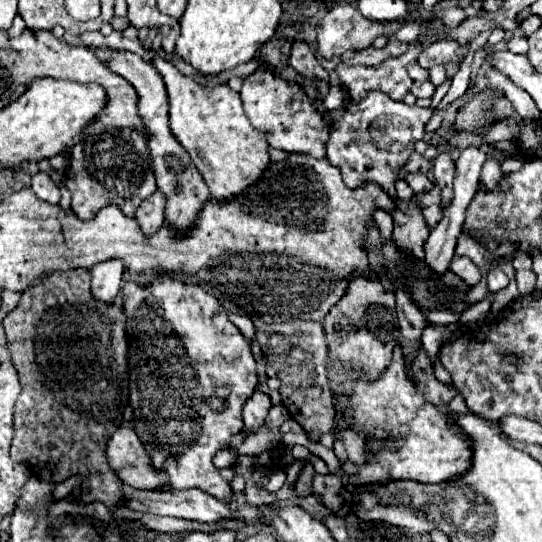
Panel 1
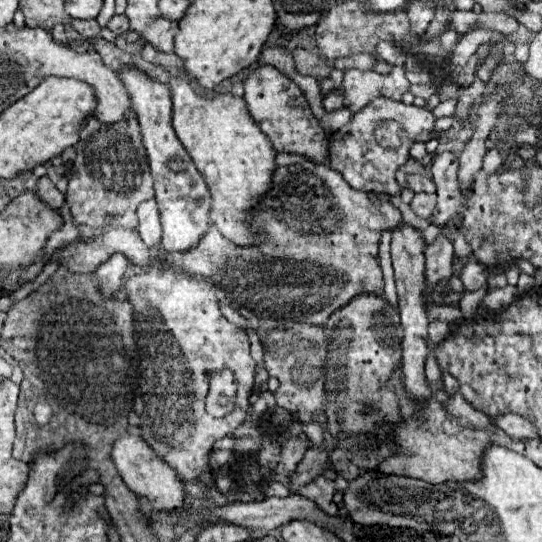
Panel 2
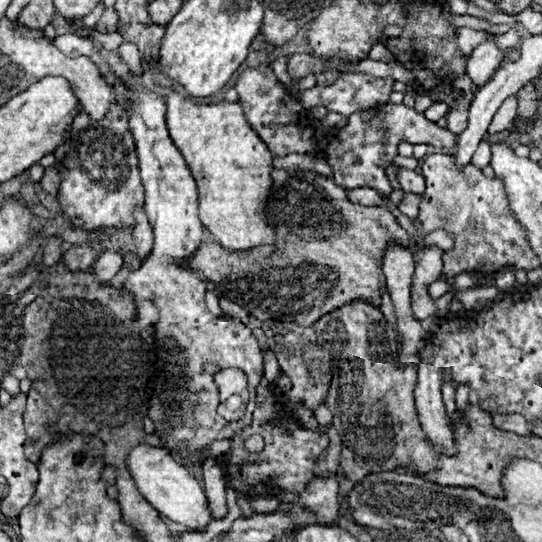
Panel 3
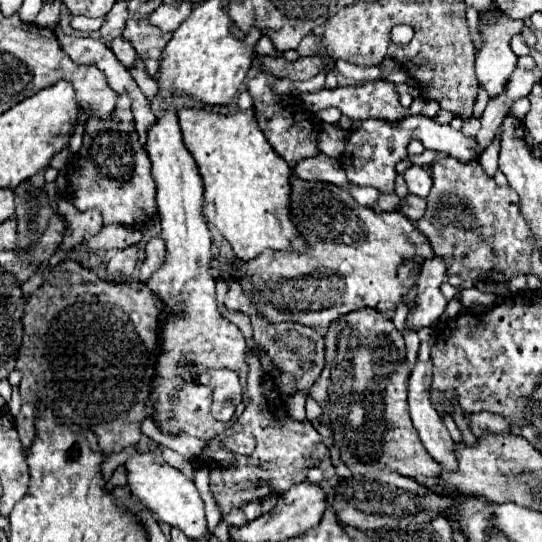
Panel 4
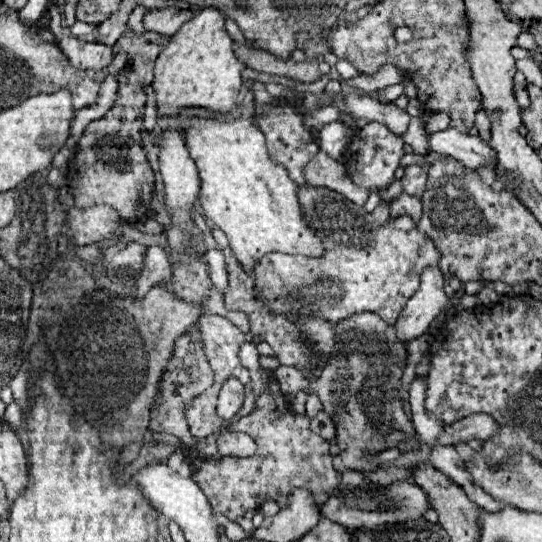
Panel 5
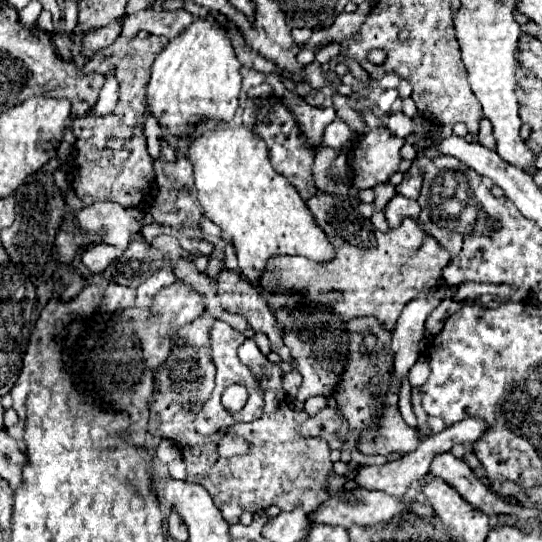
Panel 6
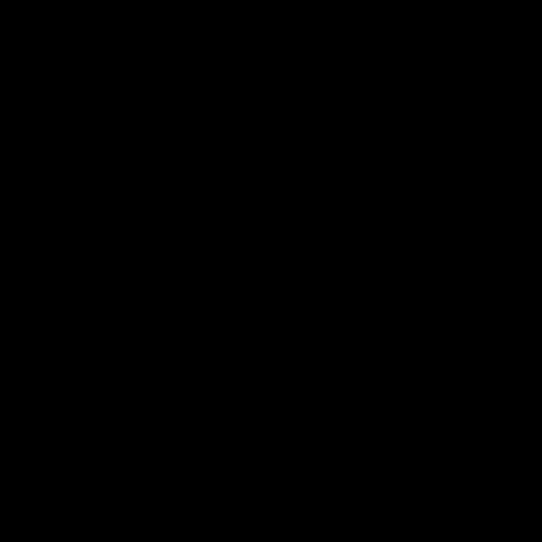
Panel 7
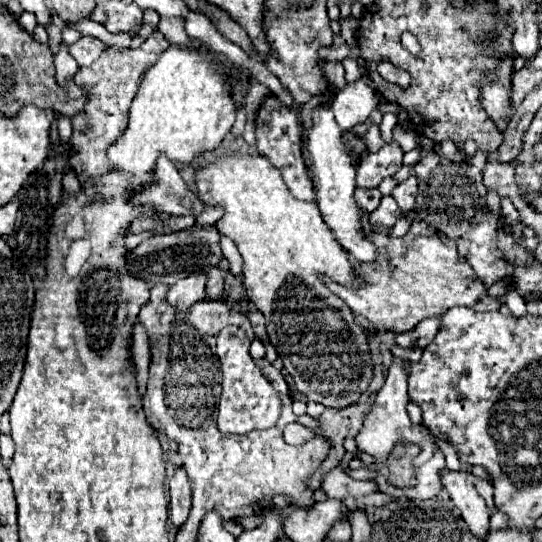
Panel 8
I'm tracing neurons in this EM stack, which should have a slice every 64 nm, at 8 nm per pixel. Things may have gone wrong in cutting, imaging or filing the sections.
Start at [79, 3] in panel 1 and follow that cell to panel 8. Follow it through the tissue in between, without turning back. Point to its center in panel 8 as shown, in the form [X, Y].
[120, 16]

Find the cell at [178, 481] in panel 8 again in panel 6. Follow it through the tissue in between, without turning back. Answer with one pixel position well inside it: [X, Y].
[177, 528]

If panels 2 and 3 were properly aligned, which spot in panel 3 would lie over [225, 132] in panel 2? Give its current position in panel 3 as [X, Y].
[215, 131]

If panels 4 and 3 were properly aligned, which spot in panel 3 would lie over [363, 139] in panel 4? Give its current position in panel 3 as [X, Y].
[353, 138]

